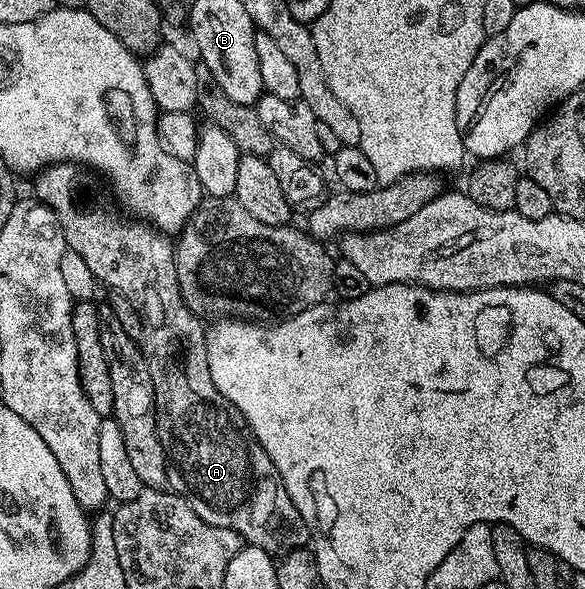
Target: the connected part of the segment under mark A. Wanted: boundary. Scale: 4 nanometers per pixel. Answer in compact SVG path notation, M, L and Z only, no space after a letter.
M79 163L49 165L35 179L35 198L50 207L58 217L67 250L86 260L97 284L104 286L105 283L112 287L108 289L126 297L126 301L130 301L140 314L144 338L139 340L139 344L156 394L156 428L158 441L162 441L164 457L168 460L168 487L181 495L190 509L202 517L202 521L212 527L238 533L245 544L267 548L268 535L280 535L282 542L292 543L288 545L307 544L310 539L308 526L302 521L298 509L294 509L294 501L290 501L290 493L286 493L286 485L278 469L274 469L274 461L270 461L270 457L266 457L266 449L258 445L246 417L242 417L242 413L238 413L238 409L230 405L222 393L218 393L214 377L210 377L206 327L200 324L203 323L201 316L193 314L184 303L175 271L173 240L144 221L115 223L105 184Z

